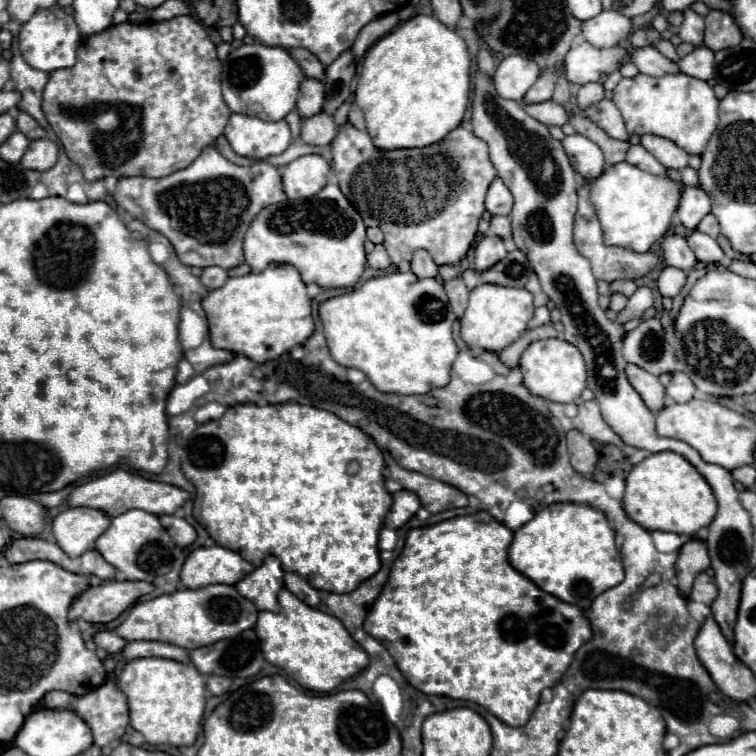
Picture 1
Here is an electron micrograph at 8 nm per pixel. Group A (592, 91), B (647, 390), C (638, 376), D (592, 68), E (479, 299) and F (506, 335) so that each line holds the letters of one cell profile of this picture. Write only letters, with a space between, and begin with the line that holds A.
A
B C
D
E F

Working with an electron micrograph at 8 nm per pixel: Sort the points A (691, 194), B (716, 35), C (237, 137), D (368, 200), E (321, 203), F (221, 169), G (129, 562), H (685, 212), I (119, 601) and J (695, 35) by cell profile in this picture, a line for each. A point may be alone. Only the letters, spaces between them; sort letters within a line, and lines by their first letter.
A H
B
C
D
E
F
G
I
J

